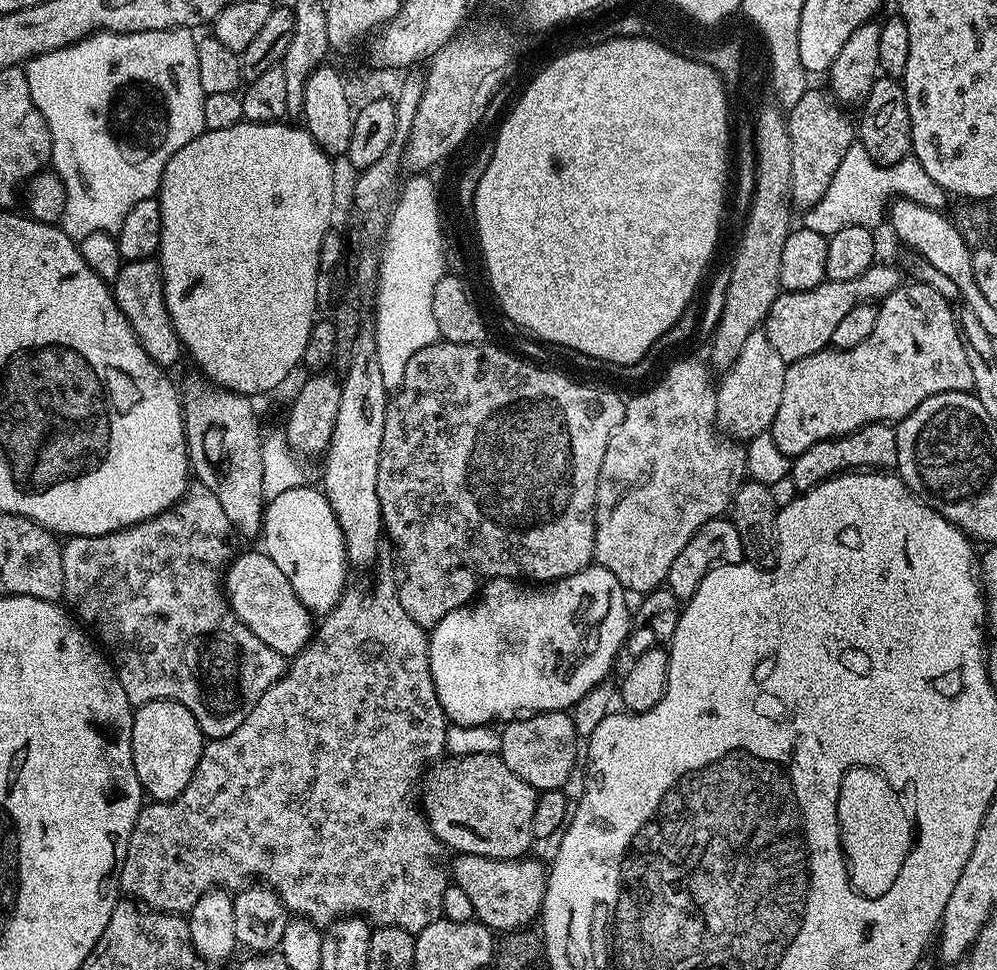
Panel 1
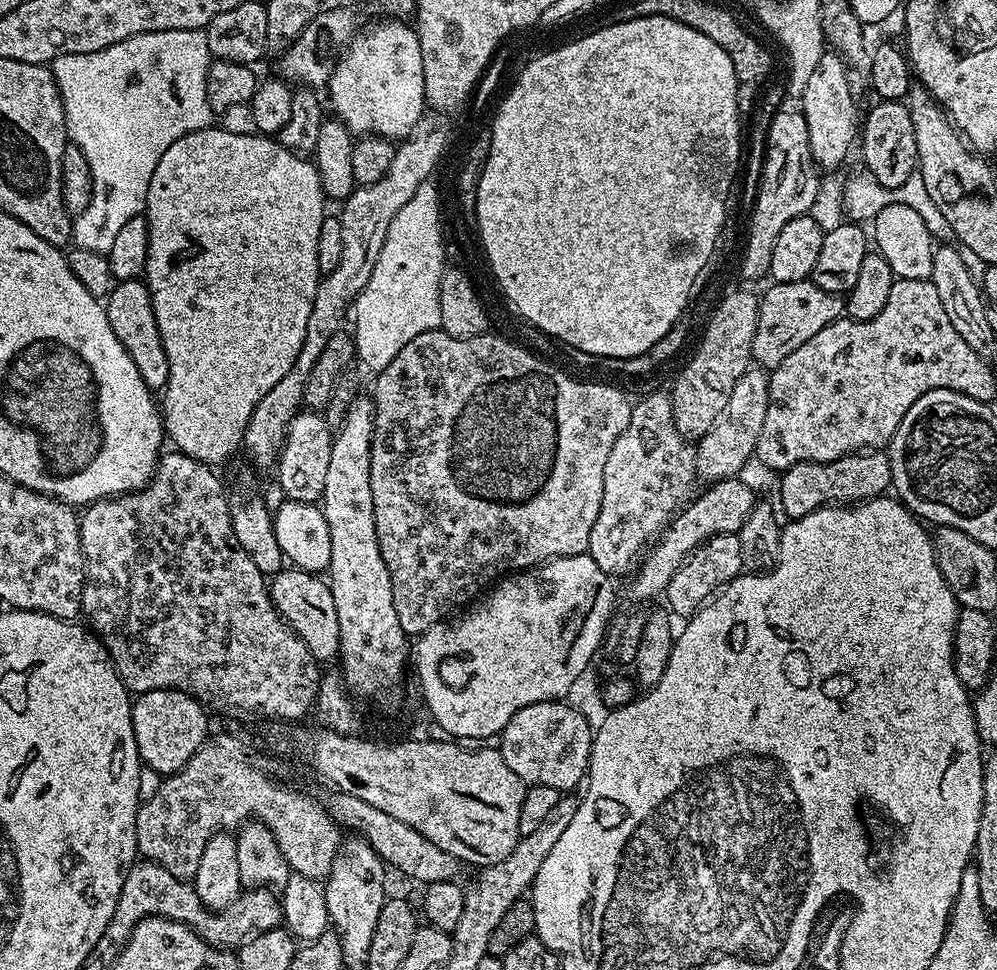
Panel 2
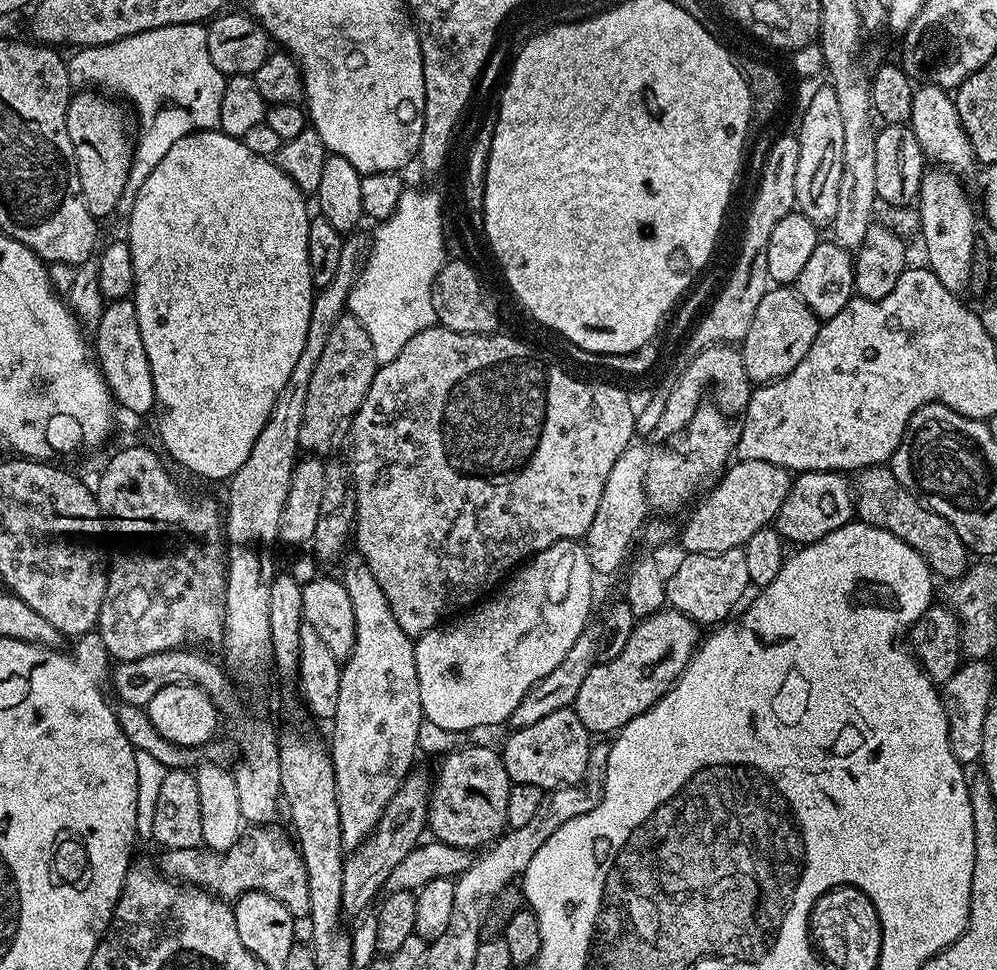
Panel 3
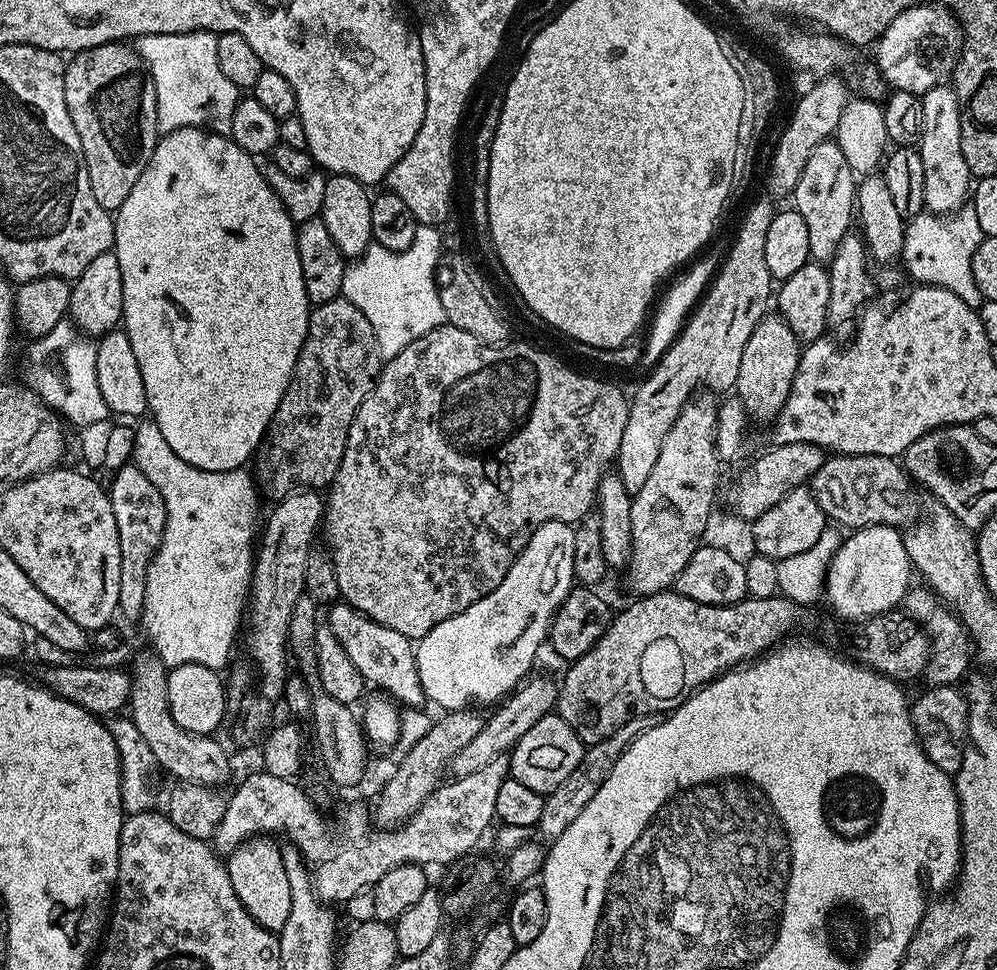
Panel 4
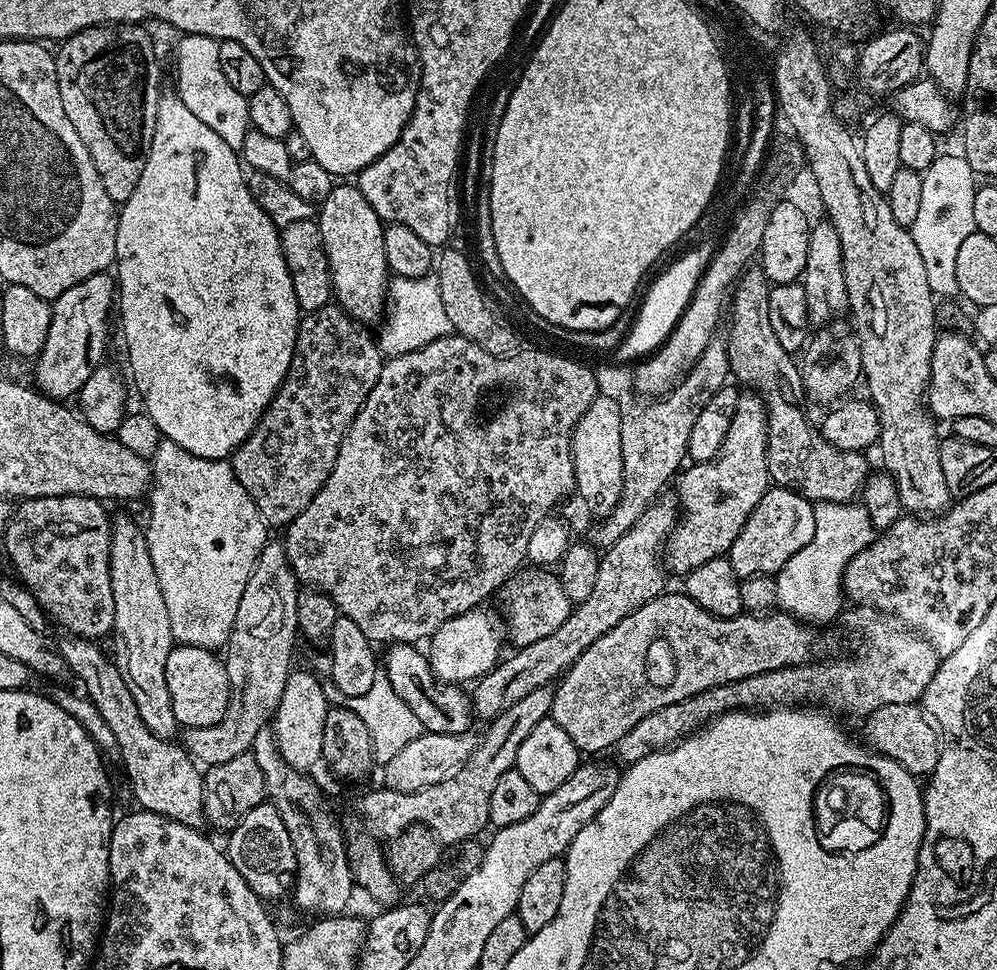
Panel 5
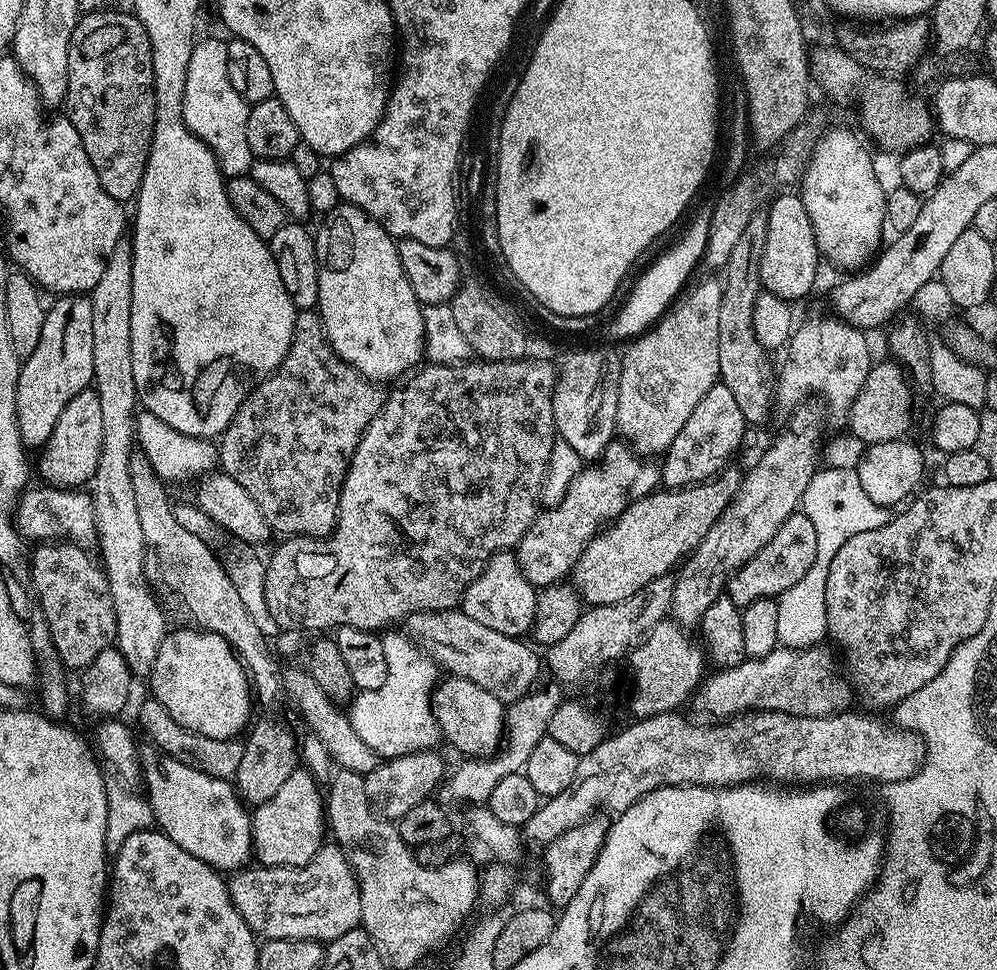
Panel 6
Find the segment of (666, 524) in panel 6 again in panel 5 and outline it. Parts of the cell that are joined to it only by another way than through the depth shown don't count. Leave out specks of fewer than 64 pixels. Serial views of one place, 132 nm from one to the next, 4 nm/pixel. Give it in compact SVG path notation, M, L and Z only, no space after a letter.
M744 390L736 397L734 418L730 418L730 430L726 430L718 454L709 460L689 463L675 481L678 519L662 549L665 569L683 578L690 570L702 566L702 562L727 556L730 546L734 546L734 538L738 538L742 526L746 526L746 518L750 518L754 506L762 502L769 487L768 411L760 396Z

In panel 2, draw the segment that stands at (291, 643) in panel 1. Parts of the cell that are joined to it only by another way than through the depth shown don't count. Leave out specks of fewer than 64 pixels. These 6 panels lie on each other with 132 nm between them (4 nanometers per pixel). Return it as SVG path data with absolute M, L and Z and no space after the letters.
M285 566L270 580L272 604L280 617L306 642L310 654L317 662L335 661L340 654L338 613L334 607L334 594L330 594L327 579L315 572L304 572L295 566Z

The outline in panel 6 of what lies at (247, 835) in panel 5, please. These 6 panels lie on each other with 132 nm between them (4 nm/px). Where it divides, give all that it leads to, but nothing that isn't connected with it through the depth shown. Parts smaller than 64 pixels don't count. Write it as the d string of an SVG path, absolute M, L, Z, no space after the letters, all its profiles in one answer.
M298 766L274 798L255 805L252 814L252 851L266 868L301 868L314 858L326 840L326 796L317 777Z

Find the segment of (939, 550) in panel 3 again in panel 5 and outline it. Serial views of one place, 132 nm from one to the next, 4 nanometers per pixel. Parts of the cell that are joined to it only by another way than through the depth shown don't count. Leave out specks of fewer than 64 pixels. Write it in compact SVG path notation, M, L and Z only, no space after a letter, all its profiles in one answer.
M749 266L740 273L738 283L730 296L730 316L732 325L728 328L728 370L737 385L751 390L762 398L768 411L768 474L773 485L790 488L800 496L813 502L855 501L861 495L862 489L870 475L868 460L863 451L847 452L836 449L830 442L823 439L821 433L808 425L804 412L799 408L800 399L805 399L804 379L800 377L801 365L794 361L793 353L782 350L782 342L778 342L774 329L770 326L770 282L764 269L759 266Z

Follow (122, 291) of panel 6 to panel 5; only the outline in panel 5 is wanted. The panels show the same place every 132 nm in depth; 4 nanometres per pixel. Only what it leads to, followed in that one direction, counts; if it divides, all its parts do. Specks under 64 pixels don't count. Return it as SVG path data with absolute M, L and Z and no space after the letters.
M128 516L112 520L108 569L110 590L114 594L111 655L130 689L134 706L138 706L142 722L146 722L148 729L158 734L158 738L172 740L178 732L178 725L174 718L170 686L166 686L166 658L170 658L174 647L170 614L167 613L158 575L150 558L145 529Z

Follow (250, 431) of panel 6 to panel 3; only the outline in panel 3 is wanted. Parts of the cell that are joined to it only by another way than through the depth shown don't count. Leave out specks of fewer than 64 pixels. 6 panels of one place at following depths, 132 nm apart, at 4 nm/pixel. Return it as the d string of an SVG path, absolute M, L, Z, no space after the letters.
M351 314L340 316L338 322L334 322L334 330L330 330L330 338L326 338L326 347L322 350L322 358L318 358L318 366L314 366L314 374L310 374L300 435L300 447L305 453L328 458L343 440L345 443L349 439L352 419L370 390L370 382L374 382L377 367L374 342L370 342L366 326Z

